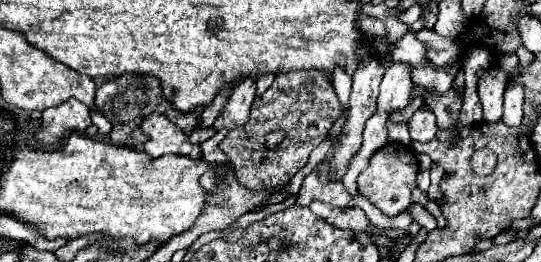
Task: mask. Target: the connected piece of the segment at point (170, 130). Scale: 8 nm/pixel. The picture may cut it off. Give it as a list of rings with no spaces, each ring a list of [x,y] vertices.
[[[150,114],[142,120],[140,130],[148,136],[144,152],[150,158],[160,158],[164,154],[184,154],[190,158],[200,158],[200,146],[192,144],[188,136],[172,124],[164,114]]]

